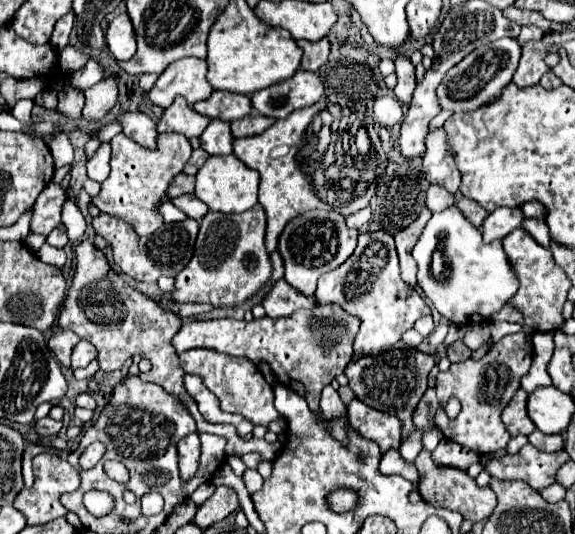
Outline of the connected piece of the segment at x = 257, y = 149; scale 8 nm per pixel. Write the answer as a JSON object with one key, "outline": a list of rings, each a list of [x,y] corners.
{"outline":[[[319,101],[319,103],[315,103],[311,107],[305,107],[305,109],[297,109],[287,119],[281,119],[281,121],[273,123],[265,133],[257,135],[257,137],[235,139],[235,143],[233,143],[233,153],[247,167],[259,171],[259,175],[261,175],[259,203],[263,205],[265,215],[267,215],[267,235],[265,235],[267,251],[277,249],[277,237],[279,237],[281,229],[287,225],[289,219],[293,219],[293,217],[297,217],[297,215],[301,215],[309,209],[317,209],[317,207],[327,205],[325,201],[321,201],[315,195],[313,185],[303,175],[303,171],[299,169],[299,163],[297,163],[297,151],[299,151],[299,145],[303,143],[303,135],[305,135],[309,123],[313,121],[313,117],[323,107],[325,107],[325,101]]]}

